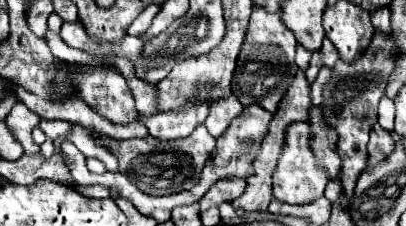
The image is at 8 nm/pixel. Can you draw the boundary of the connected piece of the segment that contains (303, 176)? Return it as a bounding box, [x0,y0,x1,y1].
[273,121,329,205]

